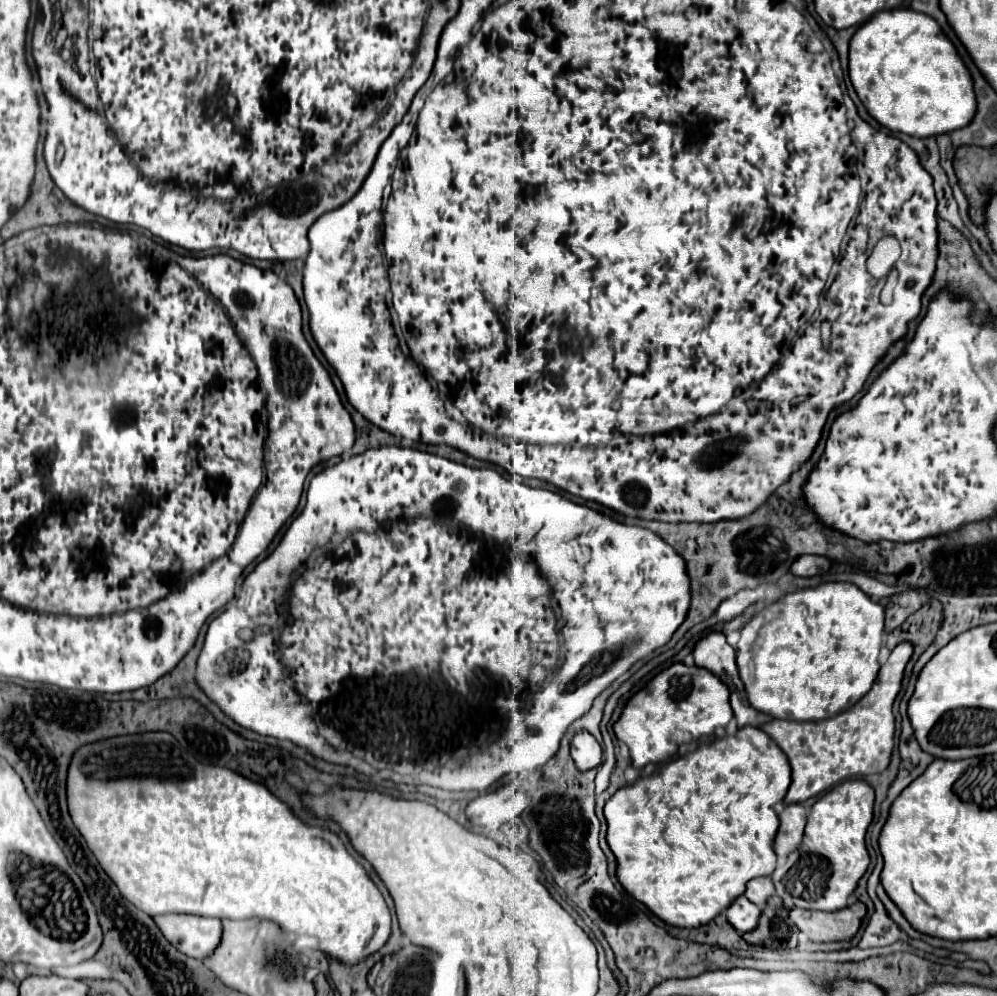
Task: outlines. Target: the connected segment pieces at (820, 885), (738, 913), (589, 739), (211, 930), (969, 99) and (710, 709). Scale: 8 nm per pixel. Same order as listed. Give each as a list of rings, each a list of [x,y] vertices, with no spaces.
[[[864,779],[844,781],[814,803],[802,845],[788,857],[786,865],[778,867],[772,875],[776,893],[788,907],[818,911],[838,911],[846,907],[850,893],[870,865],[864,837],[872,817],[874,789]]]
[[[740,895],[728,909],[726,909],[726,917],[728,921],[734,925],[734,929],[738,933],[746,933],[750,929],[754,929],[758,925],[758,917],[760,917],[762,909],[758,905],[754,905],[752,901],[748,901],[744,895]]]
[[[578,731],[572,739],[572,759],[580,771],[598,767],[602,763],[600,743],[588,731]]]
[[[186,913],[156,915],[152,919],[160,927],[162,935],[184,955],[204,959],[210,951],[214,951],[214,945],[220,943],[222,935],[220,919]]]
[[[912,9],[882,11],[856,31],[850,41],[850,79],[868,113],[890,131],[926,139],[962,129],[976,115],[972,75],[958,55],[954,43],[944,35],[932,17]]]
[[[674,663],[630,697],[620,719],[614,723],[614,735],[618,741],[628,745],[632,765],[642,769],[648,763],[668,761],[678,753],[682,743],[710,735],[716,727],[726,727],[730,719],[732,709],[728,687],[714,673],[702,667]]]

